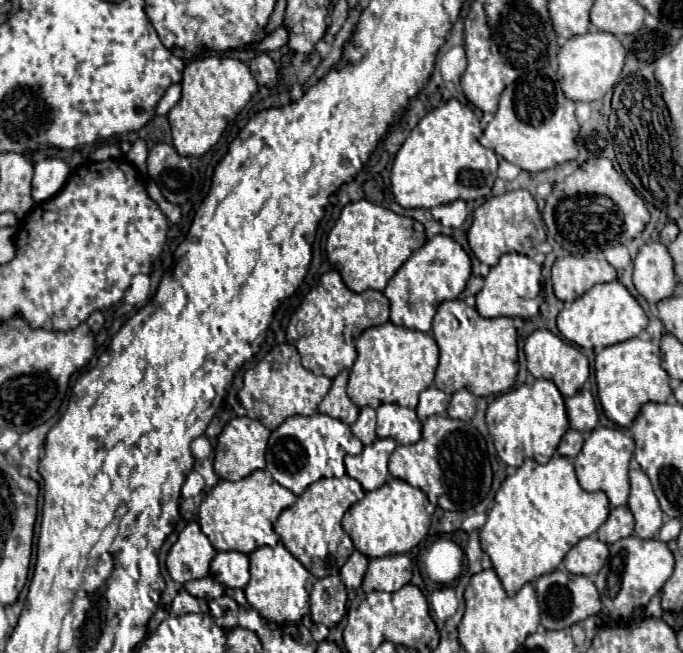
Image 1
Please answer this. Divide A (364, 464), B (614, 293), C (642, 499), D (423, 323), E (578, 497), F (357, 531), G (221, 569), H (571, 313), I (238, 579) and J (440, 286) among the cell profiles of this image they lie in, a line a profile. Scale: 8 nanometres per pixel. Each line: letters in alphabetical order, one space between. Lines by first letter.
A
B H
C
D J
E
F
G I

